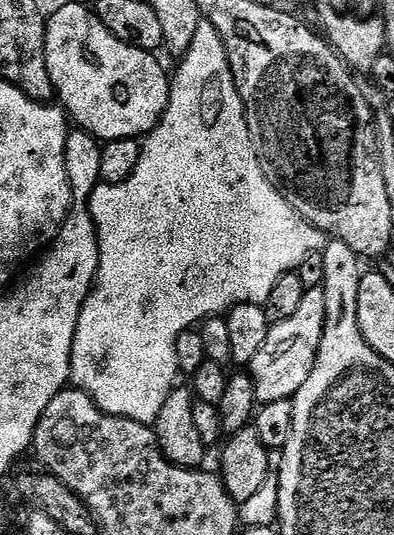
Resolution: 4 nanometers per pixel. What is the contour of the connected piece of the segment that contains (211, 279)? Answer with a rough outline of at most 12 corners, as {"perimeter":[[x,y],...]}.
{"perimeter":[[201,20],[96,186],[70,381],[155,426],[184,329],[326,235],[258,163]]}

